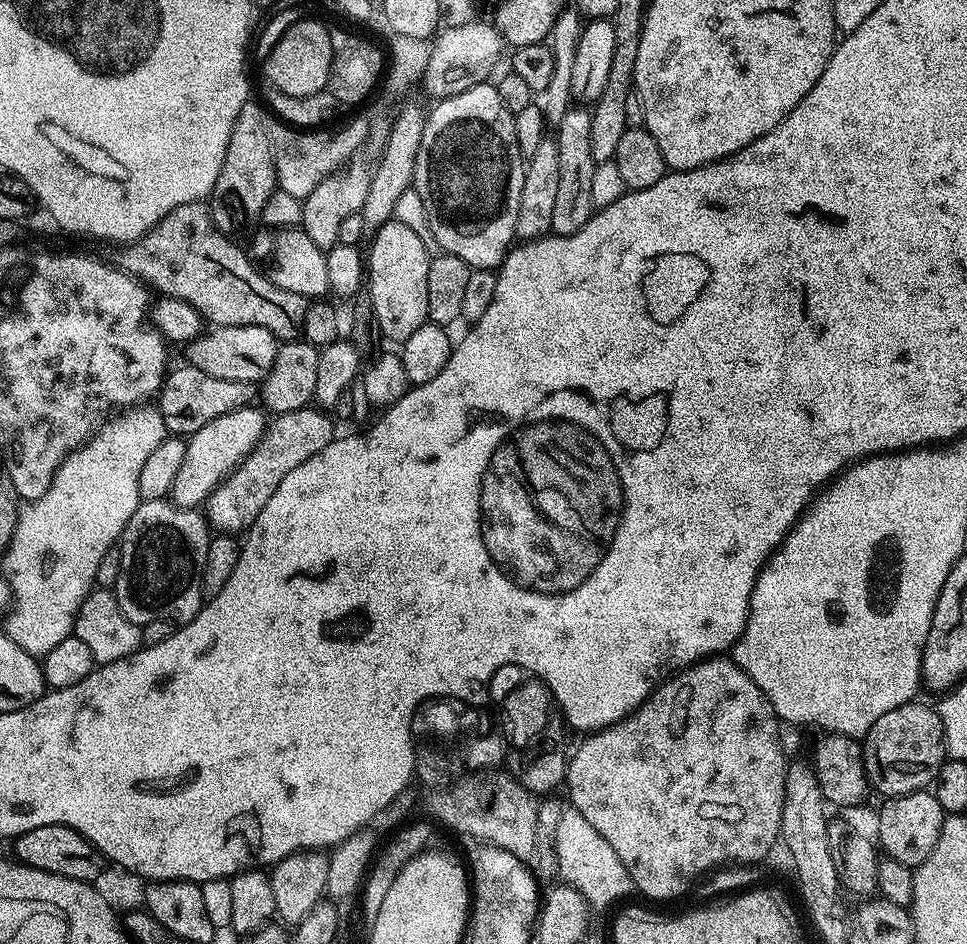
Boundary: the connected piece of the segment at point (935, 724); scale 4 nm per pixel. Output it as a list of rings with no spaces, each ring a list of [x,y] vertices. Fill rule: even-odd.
[[[913,702],[882,714],[862,738],[864,769],[869,785],[891,798],[927,789],[935,781],[946,759],[942,722],[935,707]]]

